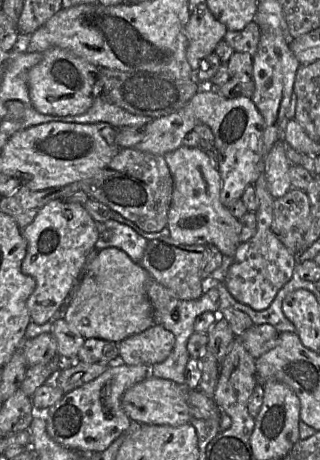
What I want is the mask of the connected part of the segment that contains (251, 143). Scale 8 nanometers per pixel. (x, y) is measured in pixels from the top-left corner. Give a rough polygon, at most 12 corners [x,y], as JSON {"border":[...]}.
{"border":[[197,92],[133,148],[164,156],[199,123],[214,135],[220,200],[241,199],[262,159],[251,98]]}

